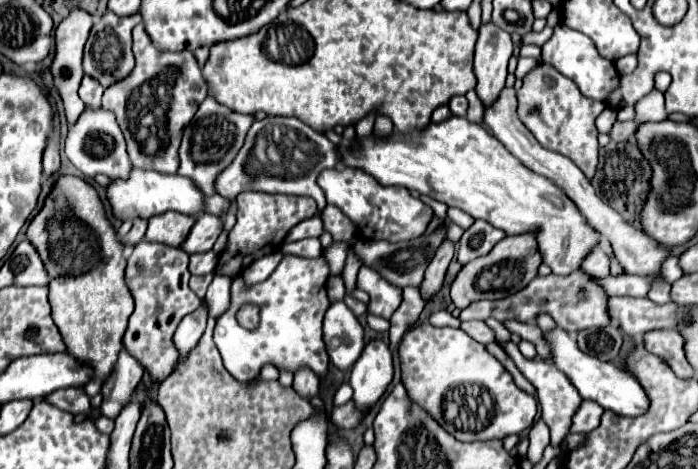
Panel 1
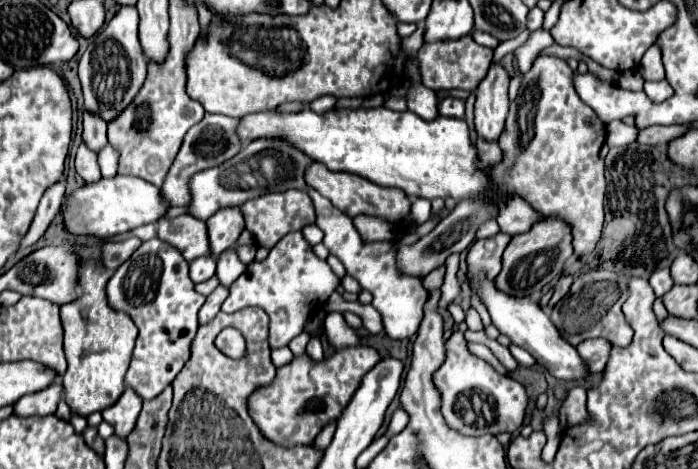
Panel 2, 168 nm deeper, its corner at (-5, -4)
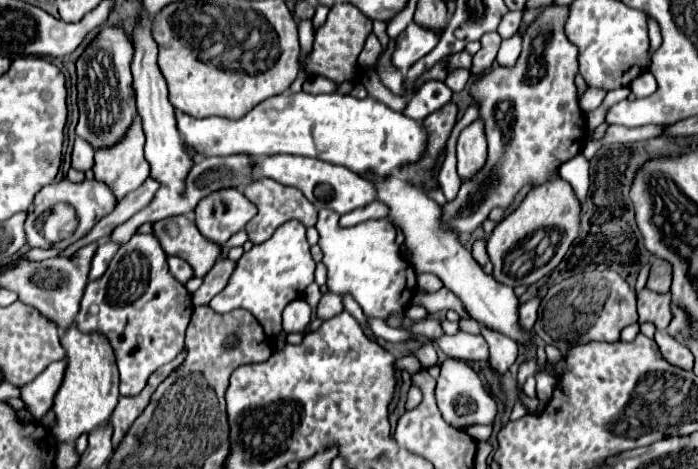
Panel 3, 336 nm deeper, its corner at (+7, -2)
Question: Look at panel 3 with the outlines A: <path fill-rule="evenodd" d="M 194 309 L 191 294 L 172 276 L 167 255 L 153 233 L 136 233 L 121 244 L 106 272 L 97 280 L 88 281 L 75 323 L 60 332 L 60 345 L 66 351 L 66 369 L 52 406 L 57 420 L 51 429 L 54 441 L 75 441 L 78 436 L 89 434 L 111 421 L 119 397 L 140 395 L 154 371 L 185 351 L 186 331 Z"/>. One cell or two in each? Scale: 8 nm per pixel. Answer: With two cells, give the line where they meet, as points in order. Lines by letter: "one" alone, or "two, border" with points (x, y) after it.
A: two, border (74, 323), (83, 331), (101, 331), (109, 340), (116, 360), (119, 396)

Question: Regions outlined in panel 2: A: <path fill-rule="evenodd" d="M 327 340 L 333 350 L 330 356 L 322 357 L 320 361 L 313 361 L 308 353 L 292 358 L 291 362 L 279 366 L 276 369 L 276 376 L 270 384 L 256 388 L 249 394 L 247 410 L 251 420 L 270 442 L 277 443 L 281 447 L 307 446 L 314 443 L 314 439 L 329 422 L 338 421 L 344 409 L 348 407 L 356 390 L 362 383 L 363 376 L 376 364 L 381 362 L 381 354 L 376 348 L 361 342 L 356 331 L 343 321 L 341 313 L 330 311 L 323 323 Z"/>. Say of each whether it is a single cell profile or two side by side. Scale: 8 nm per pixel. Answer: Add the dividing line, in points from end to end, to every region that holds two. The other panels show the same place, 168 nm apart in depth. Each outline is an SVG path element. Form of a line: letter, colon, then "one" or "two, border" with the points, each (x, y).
A: two, border (360, 342), (346, 346), (333, 349)

